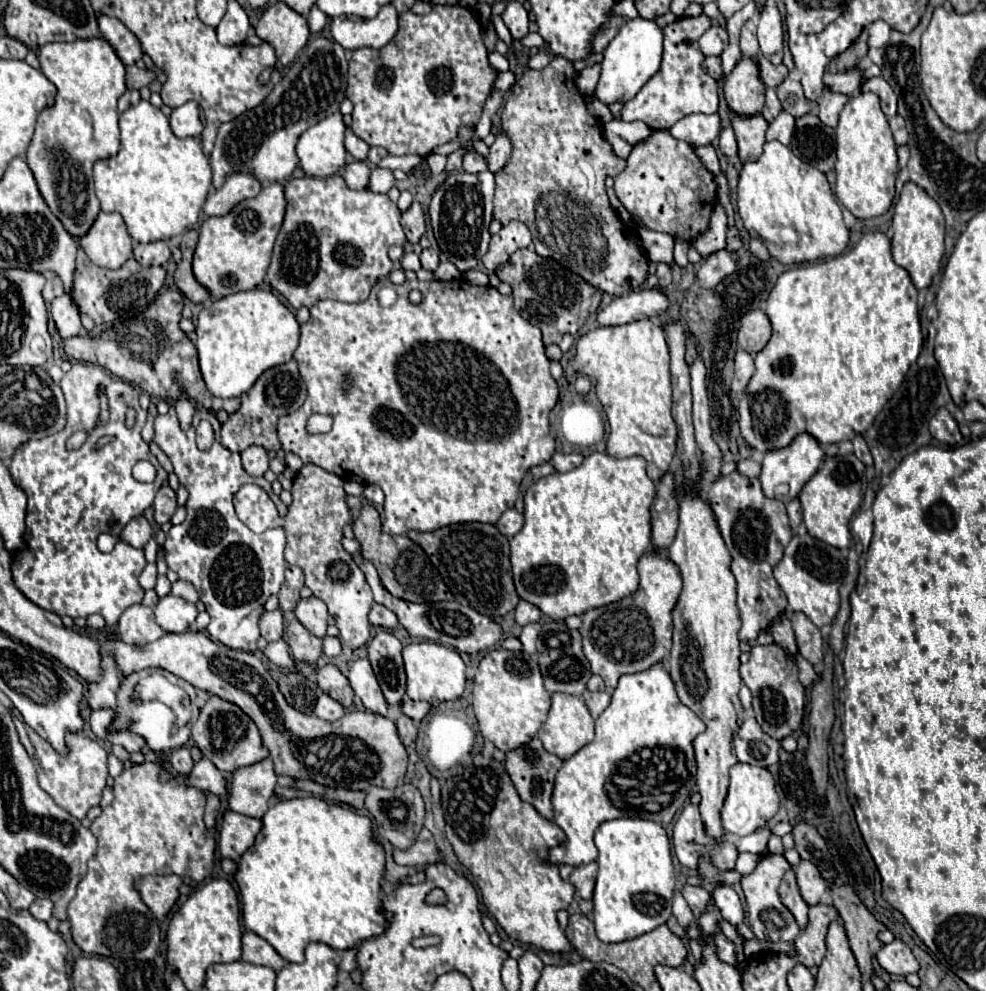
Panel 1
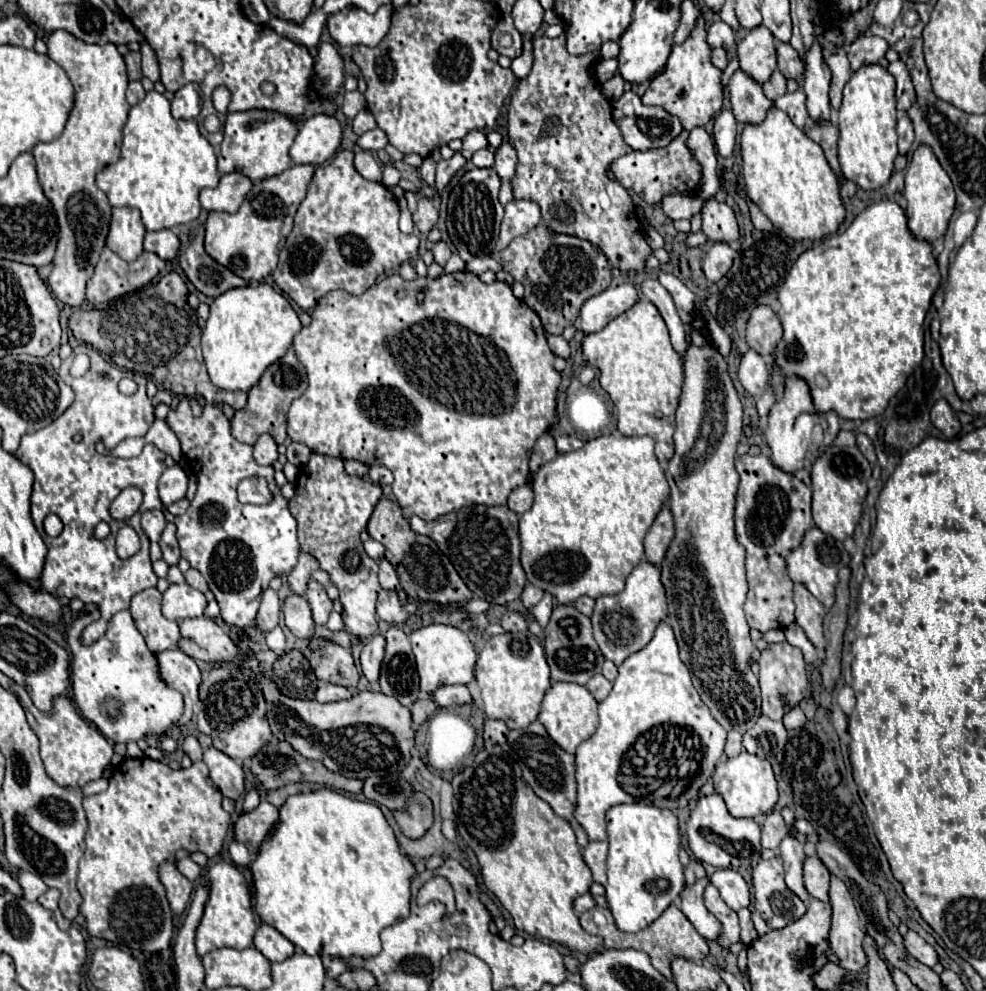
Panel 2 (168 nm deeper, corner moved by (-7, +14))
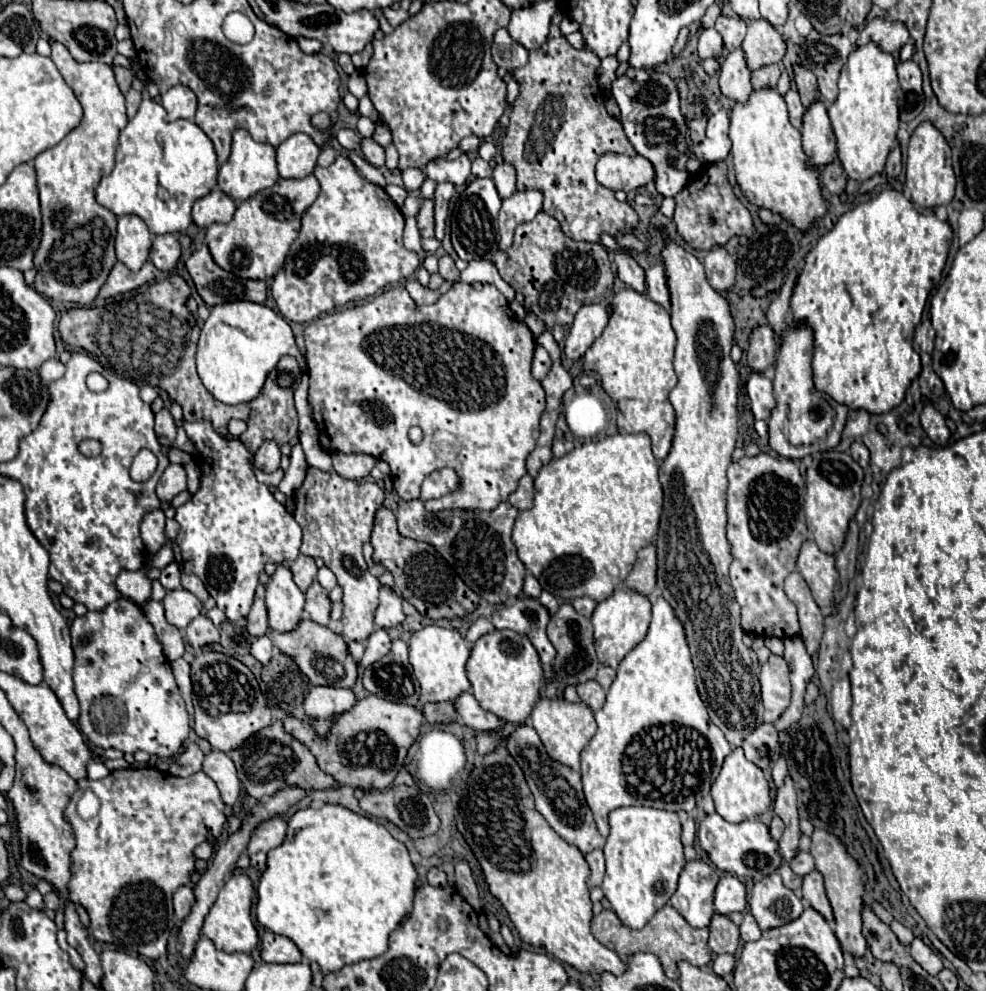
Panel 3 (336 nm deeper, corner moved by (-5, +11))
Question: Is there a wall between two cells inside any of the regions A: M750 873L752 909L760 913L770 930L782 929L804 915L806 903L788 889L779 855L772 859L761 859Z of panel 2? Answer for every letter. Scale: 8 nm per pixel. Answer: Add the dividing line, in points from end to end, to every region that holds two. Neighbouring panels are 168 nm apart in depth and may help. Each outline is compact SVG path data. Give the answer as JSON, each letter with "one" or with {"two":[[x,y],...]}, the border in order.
{"A":"one"}

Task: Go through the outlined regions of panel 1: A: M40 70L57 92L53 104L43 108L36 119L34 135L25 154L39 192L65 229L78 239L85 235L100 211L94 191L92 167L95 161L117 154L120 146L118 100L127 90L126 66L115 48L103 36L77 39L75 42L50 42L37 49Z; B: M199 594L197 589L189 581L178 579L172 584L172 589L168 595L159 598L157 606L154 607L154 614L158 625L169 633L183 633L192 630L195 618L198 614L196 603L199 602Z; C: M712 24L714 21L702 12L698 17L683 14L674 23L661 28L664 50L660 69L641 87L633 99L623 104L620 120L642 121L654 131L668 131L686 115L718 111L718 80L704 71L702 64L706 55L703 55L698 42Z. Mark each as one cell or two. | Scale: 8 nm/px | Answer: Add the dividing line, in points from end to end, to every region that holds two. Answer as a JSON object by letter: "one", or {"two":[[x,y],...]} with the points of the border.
{"A":"one","B":{"two":[[170,593],[183,598],[195,604]]},"C":"one"}

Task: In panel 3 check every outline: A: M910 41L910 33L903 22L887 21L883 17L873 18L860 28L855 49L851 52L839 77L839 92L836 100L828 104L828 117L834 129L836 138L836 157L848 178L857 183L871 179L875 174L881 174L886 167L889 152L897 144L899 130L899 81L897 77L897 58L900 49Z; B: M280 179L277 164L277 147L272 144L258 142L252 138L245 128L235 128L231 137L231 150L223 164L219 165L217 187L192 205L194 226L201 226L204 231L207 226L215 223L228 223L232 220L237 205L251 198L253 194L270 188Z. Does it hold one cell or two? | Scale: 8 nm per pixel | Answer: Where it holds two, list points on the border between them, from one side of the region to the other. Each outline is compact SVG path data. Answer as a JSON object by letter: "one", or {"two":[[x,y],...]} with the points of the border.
{"A":{"two":[[855,47],[873,41],[884,51],[895,56]]},"B":{"two":[[217,187],[220,187],[237,204]]}}

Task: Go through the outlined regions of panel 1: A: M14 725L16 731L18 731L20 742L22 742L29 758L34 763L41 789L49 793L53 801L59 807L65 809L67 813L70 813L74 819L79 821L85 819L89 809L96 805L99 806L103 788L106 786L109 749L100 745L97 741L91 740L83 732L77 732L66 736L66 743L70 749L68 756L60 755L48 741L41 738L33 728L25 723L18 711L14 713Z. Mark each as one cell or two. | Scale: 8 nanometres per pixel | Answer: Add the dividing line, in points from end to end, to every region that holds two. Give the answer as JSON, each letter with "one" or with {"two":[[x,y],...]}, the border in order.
{"A":"one"}

